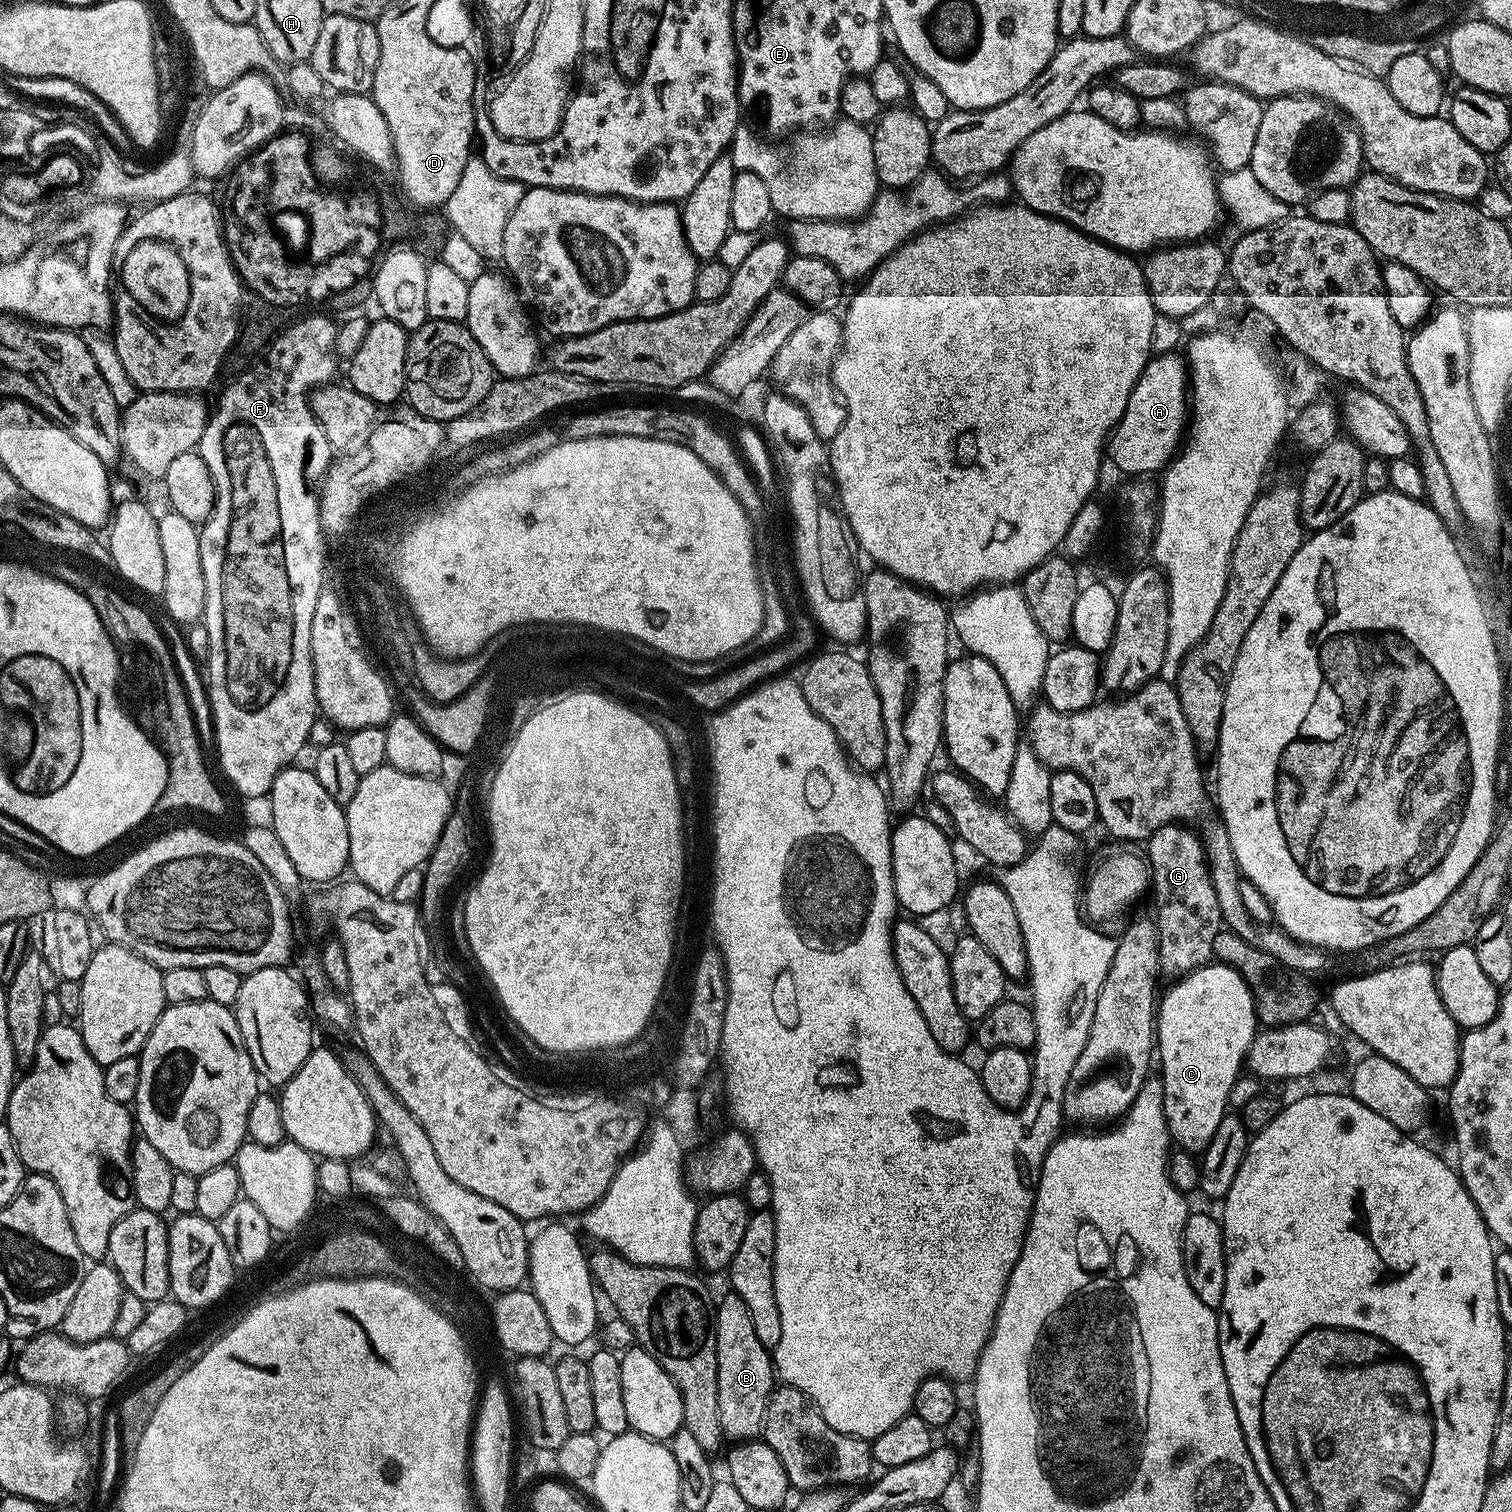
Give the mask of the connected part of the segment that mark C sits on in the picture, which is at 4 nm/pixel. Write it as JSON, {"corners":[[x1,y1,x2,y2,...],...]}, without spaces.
{"corners":[[1209,962,1179,977,1168,989,1163,989,1156,1005,1155,1055,1160,1060,1158,1078,1164,1083,1164,1117,1169,1137,1181,1149,1193,1154,1203,1153,1218,1130,1218,1122,1229,1111,1231,1087,1241,1075,1248,1051,1258,1031,1256,1002,1252,989,1229,964]]}

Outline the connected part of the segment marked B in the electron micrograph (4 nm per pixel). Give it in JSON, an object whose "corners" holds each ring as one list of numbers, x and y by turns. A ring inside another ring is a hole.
{"corners":[[725,1292,725,1296,721,1300,719,1297,714,1308,718,1358,718,1414,722,1414,722,1430,729,1441,747,1442,761,1435,761,1424,768,1409,768,1397,774,1391,774,1360,769,1349,764,1348,762,1342,758,1342,758,1334,754,1334,754,1321,750,1319,750,1309,746,1307,746,1302,742,1302,736,1292]]}

